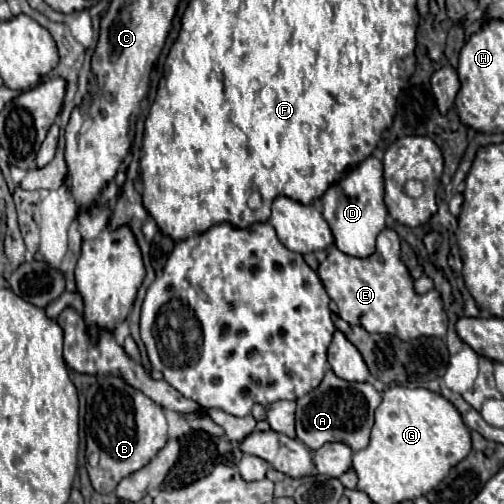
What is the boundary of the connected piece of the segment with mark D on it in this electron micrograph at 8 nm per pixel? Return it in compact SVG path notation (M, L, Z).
M369 156L363 162L349 166L345 170L343 178L333 182L325 190L325 194L321 196L321 202L323 202L323 216L325 216L327 224L331 226L337 248L341 252L349 252L351 256L369 256L369 252L373 252L373 248L375 248L377 232L381 232L381 228L385 228L385 218L387 218L387 208L383 202L383 164L381 164L381 160L377 160L375 156Z

